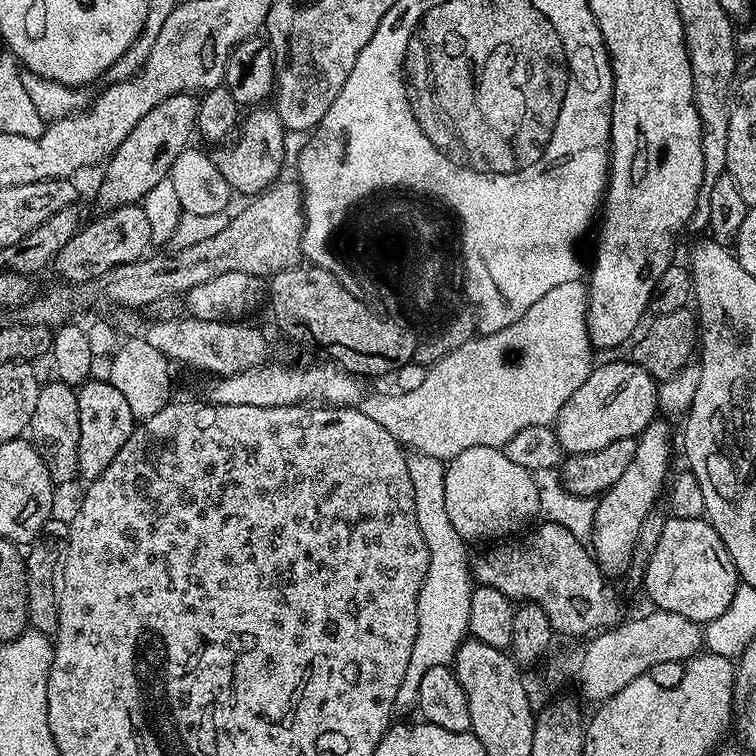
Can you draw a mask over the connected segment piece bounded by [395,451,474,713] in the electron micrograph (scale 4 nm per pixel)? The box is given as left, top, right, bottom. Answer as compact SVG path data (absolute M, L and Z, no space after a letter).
M413 451L408 456L410 486L414 486L414 514L418 514L418 530L422 530L422 538L426 538L428 565L426 578L416 599L418 634L414 638L414 650L410 650L410 662L406 665L402 686L398 686L397 713L416 708L418 685L422 683L426 670L443 664L451 665L456 659L457 650L469 635L470 598L474 587L470 551L458 530L454 530L450 514L446 514L445 467L445 461L421 452Z

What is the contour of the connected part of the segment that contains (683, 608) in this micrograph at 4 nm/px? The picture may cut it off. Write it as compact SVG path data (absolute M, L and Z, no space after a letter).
M672 516L658 539L657 550L650 557L642 587L661 612L682 614L701 626L709 624L726 611L738 587L736 567L722 542L718 530L704 518Z

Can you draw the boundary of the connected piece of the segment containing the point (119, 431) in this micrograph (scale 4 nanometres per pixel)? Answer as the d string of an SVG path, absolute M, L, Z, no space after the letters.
M89 378L78 388L78 466L76 467L79 479L84 482L97 480L118 458L118 450L126 446L126 438L130 438L132 429L136 427L137 421L134 414L130 414L130 405L126 398L122 398L119 390L108 383L107 379Z

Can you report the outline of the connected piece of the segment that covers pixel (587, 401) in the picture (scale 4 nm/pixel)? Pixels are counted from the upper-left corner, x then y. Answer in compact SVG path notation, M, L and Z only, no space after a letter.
M631 359L597 363L586 382L566 398L566 406L556 415L554 429L563 451L568 454L593 452L610 446L610 442L618 442L618 438L639 436L651 420L657 419L656 386L657 381L650 373Z

